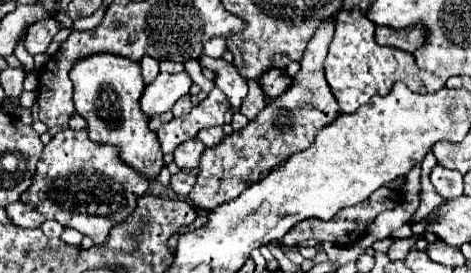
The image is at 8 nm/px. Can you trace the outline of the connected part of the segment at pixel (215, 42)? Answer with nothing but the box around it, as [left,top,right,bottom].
[203,36,227,58]

